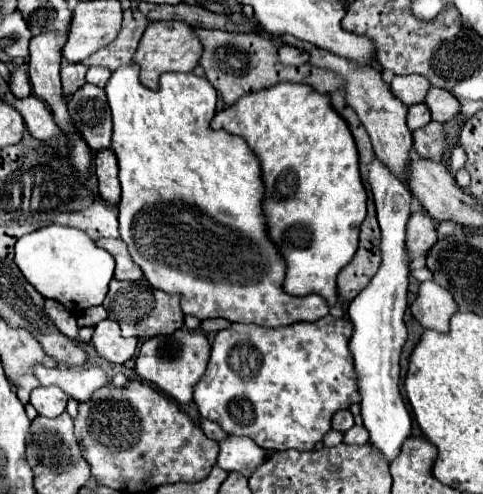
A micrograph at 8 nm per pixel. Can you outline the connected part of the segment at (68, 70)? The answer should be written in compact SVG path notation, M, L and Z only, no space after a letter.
M83 63L79 65L63 65L61 67L61 83L63 83L63 97L71 97L81 83L85 83L85 71L87 67Z

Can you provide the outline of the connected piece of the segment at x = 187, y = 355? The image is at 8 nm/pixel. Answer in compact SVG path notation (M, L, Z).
M177 329L171 335L157 335L147 339L135 359L135 375L141 381L153 383L161 393L175 399L179 405L187 405L193 399L193 387L203 377L209 361L211 345L203 333Z

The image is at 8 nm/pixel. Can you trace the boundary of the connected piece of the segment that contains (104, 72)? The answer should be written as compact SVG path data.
M91 65L87 71L87 81L97 85L97 87L105 87L109 77L111 77L111 71L107 67L101 67L101 65Z

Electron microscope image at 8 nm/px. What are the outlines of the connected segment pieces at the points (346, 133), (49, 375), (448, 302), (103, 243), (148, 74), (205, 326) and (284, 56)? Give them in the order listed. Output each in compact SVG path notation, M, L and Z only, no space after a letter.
M277 83L269 89L263 89L263 91L257 91L257 93L249 93L245 97L241 97L233 107L227 107L223 111L219 111L213 121L211 121L211 129L225 129L227 133L231 135L239 135L247 141L247 145L251 147L251 151L255 153L255 157L259 159L261 163L261 177L263 177L263 185L265 185L265 197L263 197L263 215L265 215L265 221L267 221L267 235L269 239L273 241L273 245L277 247L279 255L285 259L287 263L287 273L285 273L285 279L283 279L283 291L293 295L293 297L305 297L305 295L321 295L329 307L333 307L337 303L337 289L335 289L335 279L339 275L339 271L355 257L357 253L357 239L359 239L359 227L365 219L365 201L367 201L367 193L363 189L363 183L361 183L361 177L359 177L359 157L357 157L357 147L355 147L355 141L353 141L353 135L347 127L347 123L333 111L331 103L329 103L329 97L313 91L311 87L307 85L297 85L297 83Z
M43 365L33 367L35 377L41 385L57 385L61 387L71 399L79 403L87 403L91 395L99 389L109 385L107 373L97 365L87 367L53 367L47 369Z
M423 281L419 285L419 293L415 301L411 303L413 317L425 329L435 329L441 333L449 331L449 319L455 311L457 311L457 303L449 295L449 291L445 291L435 281Z
M99 239L97 241L99 247L103 247L105 251L109 251L117 263L115 267L115 279L123 279L123 281L137 281L143 277L143 273L139 271L139 267L133 263L125 243L121 243L121 239Z
M157 21L151 23L137 47L135 63L141 67L141 83L147 87L157 87L157 79L163 71L193 71L193 67L199 63L203 47L201 41L195 35L195 27L183 23L183 21Z
M205 319L203 323L201 323L201 329L205 331L205 333L209 333L209 331L221 331L221 329L227 329L227 327L231 327L231 321L227 321L227 319Z
M283 45L283 47L279 49L279 61L281 61L283 65L293 65L293 67L297 67L297 65L307 63L309 59L307 59L307 53L305 53L305 51L295 49L295 47L291 47L291 45Z

